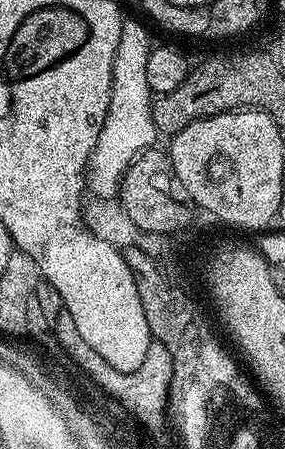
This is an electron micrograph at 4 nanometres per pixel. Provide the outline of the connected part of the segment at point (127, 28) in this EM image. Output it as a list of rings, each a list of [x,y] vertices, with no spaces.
[[[123,19],[120,26],[120,42],[116,46],[116,58],[112,66],[112,82],[114,87],[110,90],[110,101],[108,102],[108,114],[102,123],[100,134],[96,138],[94,152],[91,153],[88,161],[86,182],[89,189],[97,189],[105,196],[117,197],[130,165],[146,151],[147,148],[155,147],[154,139],[160,136],[158,128],[154,125],[152,118],[152,93],[148,86],[148,54],[152,47],[150,32],[138,20]]]

